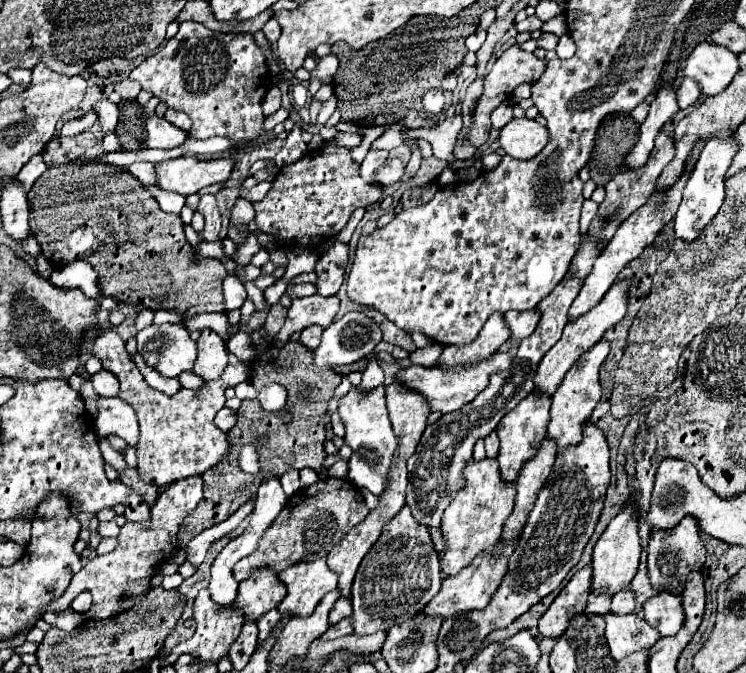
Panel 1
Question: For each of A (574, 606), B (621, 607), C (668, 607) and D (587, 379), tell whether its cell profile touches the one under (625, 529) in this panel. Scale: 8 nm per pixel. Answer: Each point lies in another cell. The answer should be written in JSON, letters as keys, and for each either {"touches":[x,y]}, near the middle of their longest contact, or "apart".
{"A":{"touches":[591,578]},"B":{"touches":[620,590]},"C":"apart","D":"apart"}

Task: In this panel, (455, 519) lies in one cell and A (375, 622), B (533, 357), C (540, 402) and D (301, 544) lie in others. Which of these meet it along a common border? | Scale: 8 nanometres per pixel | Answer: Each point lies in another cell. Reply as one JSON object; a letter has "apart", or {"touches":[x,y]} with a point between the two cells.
{"A":{"touches":[440,566]},"B":{"touches":[457,493]},"C":{"touches":[500,473]},"D":"apart"}

